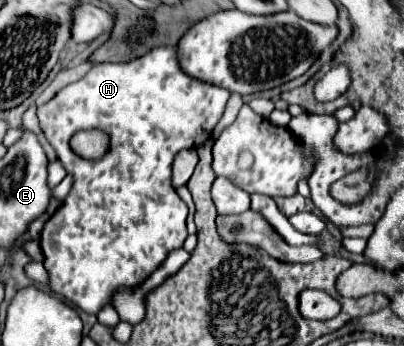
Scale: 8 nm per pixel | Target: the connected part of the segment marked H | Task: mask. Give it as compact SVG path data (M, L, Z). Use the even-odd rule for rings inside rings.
M159 47L159 49L155 49L155 51L149 51L147 55L143 55L143 57L139 57L139 59L135 59L135 61L129 61L129 63L103 63L103 65L95 65L95 67L91 67L91 71L83 77L83 79L79 79L79 81L75 81L75 83L71 83L71 85L67 85L67 87L63 87L61 91L59 91L59 95L55 95L51 101L47 101L45 105L41 105L41 107L37 107L37 117L39 117L39 125L41 125L41 129L43 129L43 133L45 133L45 137L47 137L47 141L51 143L51 147L55 149L55 153L57 153L57 159L61 159L61 165L65 167L65 171L67 173L71 173L73 175L73 187L71 187L71 191L69 191L69 195L65 197L65 201L63 201L63 205L53 213L53 217L45 223L45 227L43 227L43 233L41 233L41 249L43 249L43 255L45 255L45 269L47 269L47 273L49 273L49 289L51 291L55 291L55 293L59 293L59 295L63 295L63 297L67 297L71 303L75 303L81 311L85 311L85 313L99 313L107 303L111 303L113 301L113 295L119 291L119 289L133 289L133 287L137 287L137 285L141 285L163 261L165 261L165 257L173 251L173 249L181 249L183 247L183 243L185 243L185 239L187 239L187 227L185 227L185 219L187 219L187 205L179 199L179 195L177 195L177 191L173 189L173 185L171 185L171 163L173 163L173 157L181 151L181 149L193 149L193 147L199 147L199 145L203 145L209 137L211 137L211 131L215 129L215 125L219 123L219 119L221 119L221 115L223 115L223 111L225 111L225 103L227 103L227 99L229 99L229 91L227 89L223 89L223 87L217 87L217 85L211 85L211 83L203 83L203 81L199 81L199 79L193 79L193 77L189 77L189 75L185 75L183 71L181 71L181 67L179 67L179 63L177 63L177 55L175 55L175 47ZM83 129L103 129L103 131L107 131L109 135L111 135L111 147L109 147L109 153L103 157L103 159L93 159L93 161L87 161L87 159L81 159L81 157L75 157L75 153L71 151L71 147L69 147L69 139L73 137L73 133L77 133L77 131L83 131Z

